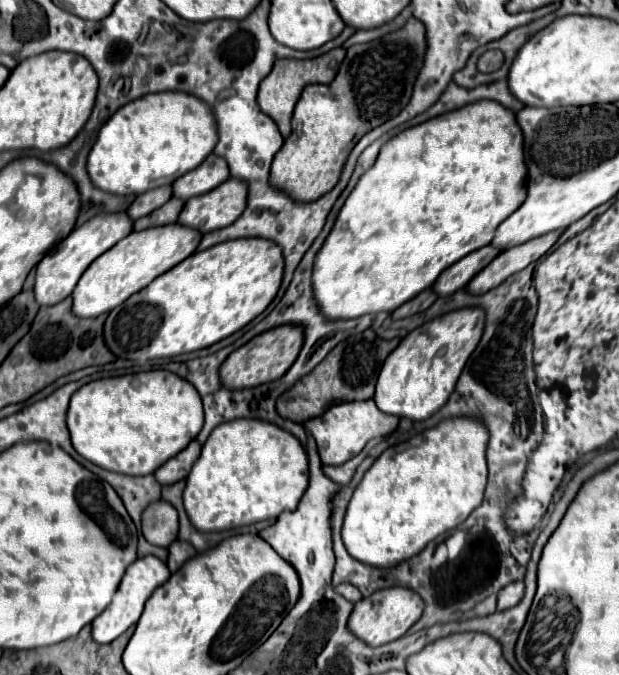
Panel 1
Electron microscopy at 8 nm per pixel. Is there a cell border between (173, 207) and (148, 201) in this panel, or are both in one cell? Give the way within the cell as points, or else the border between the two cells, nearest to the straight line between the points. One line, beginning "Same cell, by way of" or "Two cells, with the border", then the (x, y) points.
Two cells, with the border (134, 221), (143, 216), (148, 216), (157, 208), (161, 208), (173, 196)

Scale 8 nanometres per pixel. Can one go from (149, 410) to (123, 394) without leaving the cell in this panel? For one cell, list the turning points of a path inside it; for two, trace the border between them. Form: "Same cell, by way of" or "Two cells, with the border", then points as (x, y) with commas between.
Same cell, by way of (137, 416)

